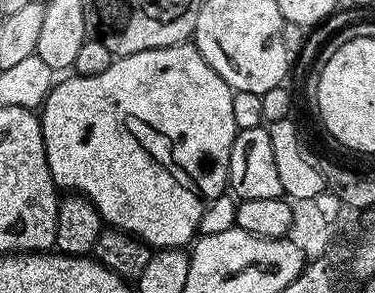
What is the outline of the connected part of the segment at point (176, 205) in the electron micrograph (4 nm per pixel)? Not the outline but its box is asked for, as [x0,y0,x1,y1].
[41,42,237,249]

